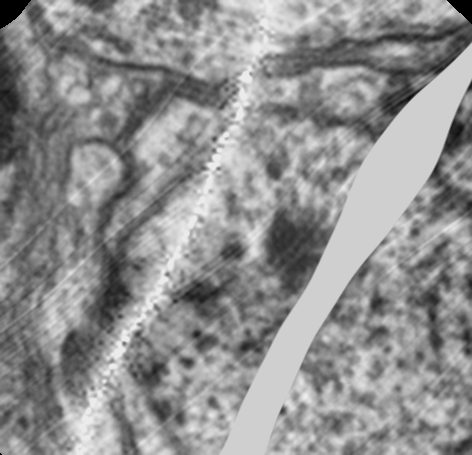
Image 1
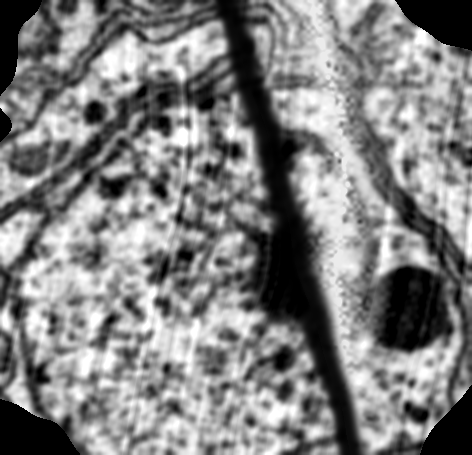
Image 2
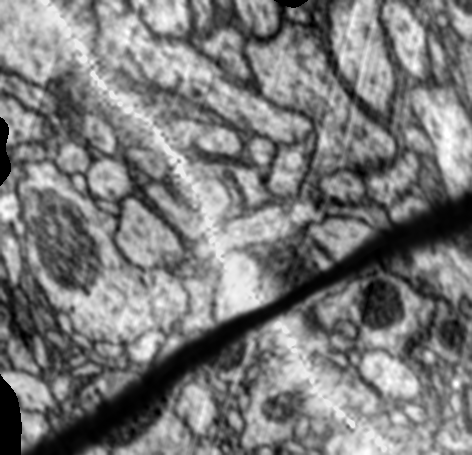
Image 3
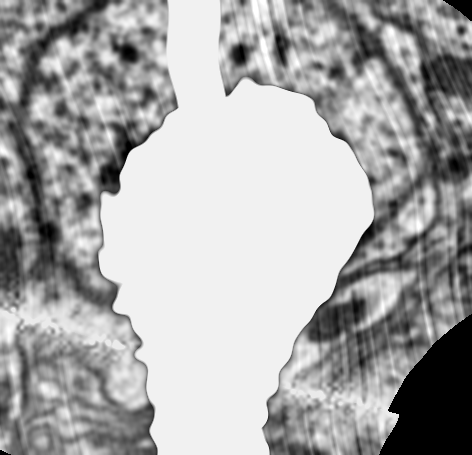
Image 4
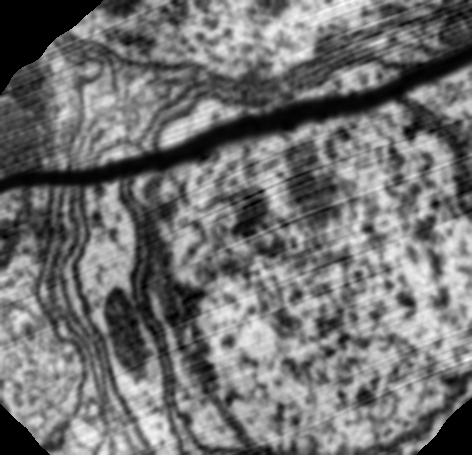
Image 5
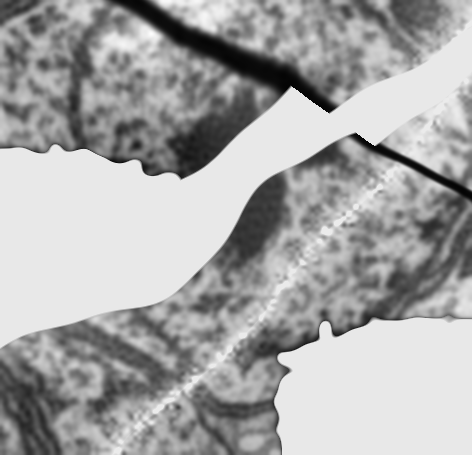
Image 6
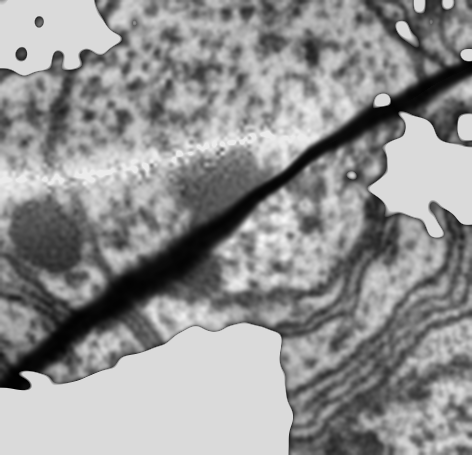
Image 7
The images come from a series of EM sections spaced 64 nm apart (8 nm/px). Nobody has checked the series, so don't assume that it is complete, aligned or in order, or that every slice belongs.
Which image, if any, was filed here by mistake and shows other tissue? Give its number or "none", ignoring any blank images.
3

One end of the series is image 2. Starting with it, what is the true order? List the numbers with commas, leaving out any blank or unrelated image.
2, 7, 6, 1, 5, 4

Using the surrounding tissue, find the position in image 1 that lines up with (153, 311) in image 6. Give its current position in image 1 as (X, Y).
(309, 119)

